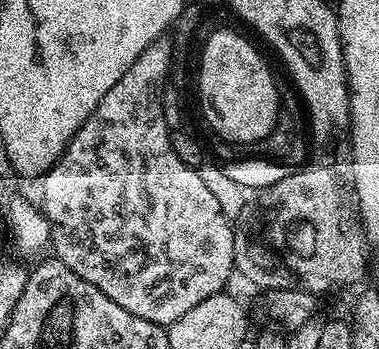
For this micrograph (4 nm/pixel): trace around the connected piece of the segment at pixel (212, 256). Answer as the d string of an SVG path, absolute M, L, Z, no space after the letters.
M172 40L152 41L127 67L127 75L99 99L99 107L69 140L65 154L39 181L39 205L49 220L56 260L67 263L91 287L99 287L123 311L166 327L183 319L203 299L222 292L229 276L235 273L234 222L219 211L219 203L203 184L200 172L183 163L173 150L171 130L161 110L165 80L171 77L172 68Z

